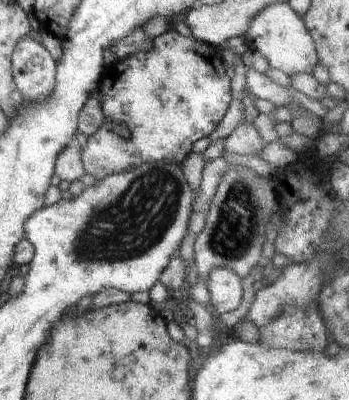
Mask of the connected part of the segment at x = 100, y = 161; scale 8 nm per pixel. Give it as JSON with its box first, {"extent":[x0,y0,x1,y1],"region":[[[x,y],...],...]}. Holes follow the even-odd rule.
{"extent":[80,29,232,180],"region":[[[173,29],[158,36],[154,41],[155,46],[151,50],[128,56],[125,60],[115,60],[110,66],[105,67],[105,72],[97,88],[97,90],[103,94],[103,102],[100,103],[102,111],[104,112],[105,121],[94,134],[87,137],[87,146],[85,146],[83,150],[80,150],[82,163],[84,164],[86,172],[93,175],[97,180],[104,179],[109,175],[118,175],[119,173],[131,170],[133,167],[145,163],[166,161],[169,162],[169,164],[172,162],[172,164],[180,165],[183,159],[192,152],[191,148],[193,148],[193,144],[200,138],[207,138],[218,127],[218,124],[223,120],[225,113],[228,111],[230,102],[232,101],[230,78],[227,78],[228,74],[223,72],[223,68],[215,68],[215,66],[213,66],[213,60],[217,60],[218,48],[205,44],[205,42],[201,42],[193,36],[185,37]],[[111,123],[125,124],[125,126],[129,128],[129,132],[131,132],[129,139],[124,139],[117,134],[117,132],[114,132],[113,129],[111,129]]]}

